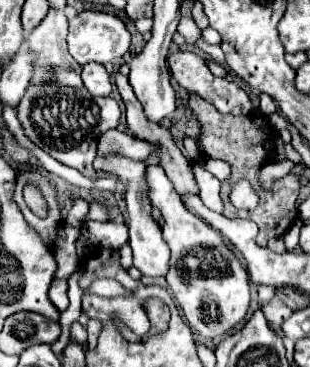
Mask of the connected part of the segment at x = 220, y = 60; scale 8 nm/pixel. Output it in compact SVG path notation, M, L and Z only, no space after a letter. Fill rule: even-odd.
M201 37L197 41L197 47L207 54L209 54L218 64L224 65L225 64L225 55L221 49L220 45L211 46L207 44L203 38Z

